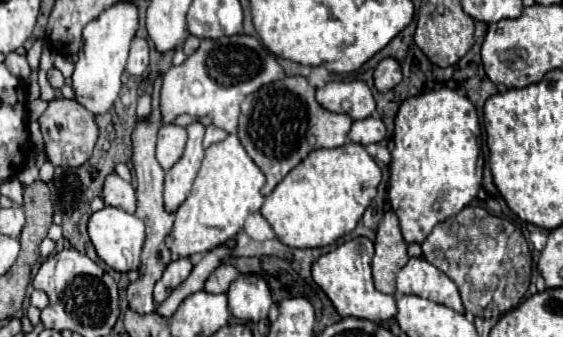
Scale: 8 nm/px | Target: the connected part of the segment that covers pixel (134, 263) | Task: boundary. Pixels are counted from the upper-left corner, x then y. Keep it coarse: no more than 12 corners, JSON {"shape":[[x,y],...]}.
{"shape":[[117,207],[89,217],[97,255],[111,269],[139,267],[145,223]]}

